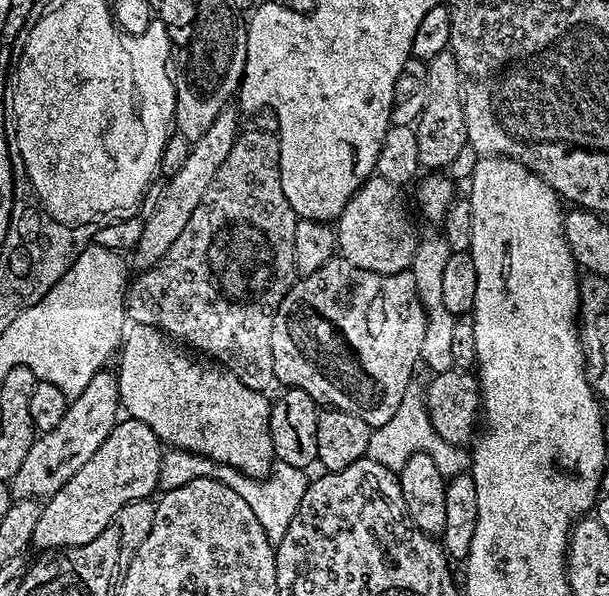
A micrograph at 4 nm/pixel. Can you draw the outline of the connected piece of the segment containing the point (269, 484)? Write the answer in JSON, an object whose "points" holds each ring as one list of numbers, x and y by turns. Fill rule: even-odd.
{"points":[[171,448,163,454,161,460,158,489,161,492,173,491,196,479,211,478,217,480,242,497,246,505,258,517,259,524,262,525,268,539,277,543,286,535,286,530,289,529,290,523,305,496,310,482,309,476,306,477,306,475,307,472,301,467,277,462,270,474,263,479,254,479,244,475,240,470,234,469,233,466,226,466,225,463,214,463,212,459,206,458,204,455]]}

